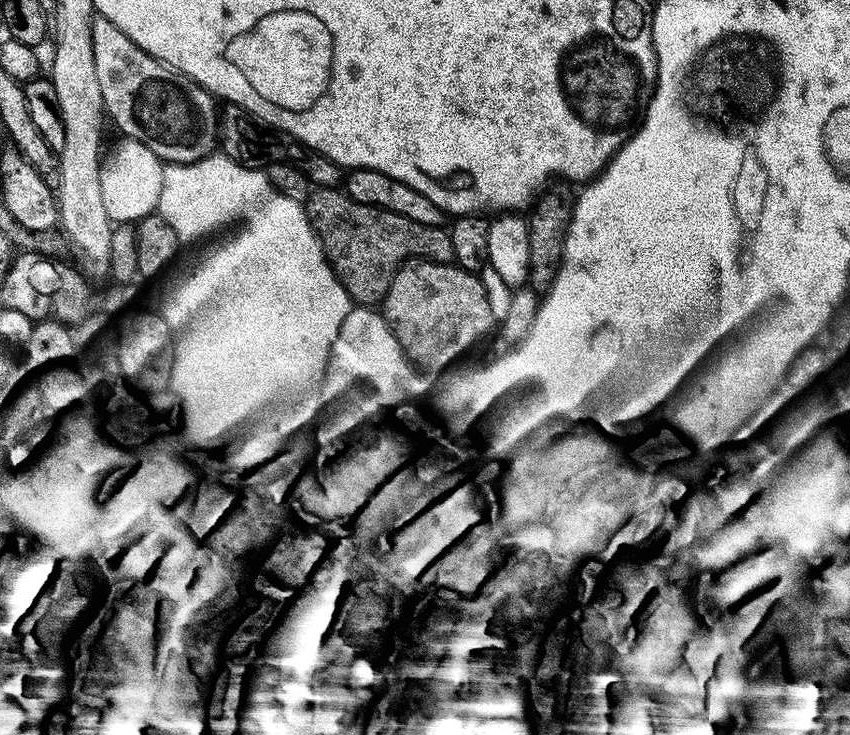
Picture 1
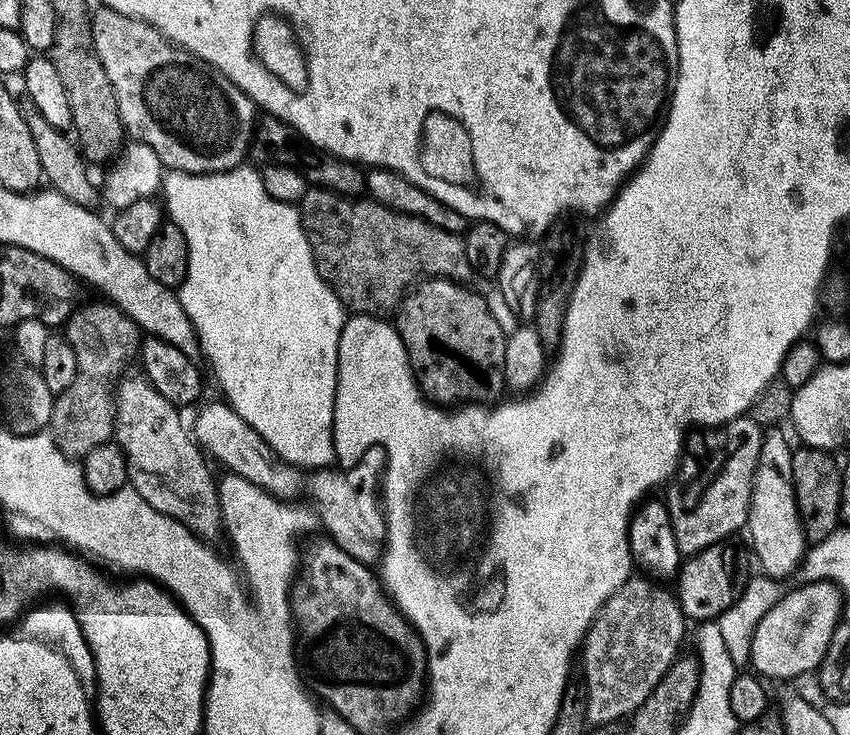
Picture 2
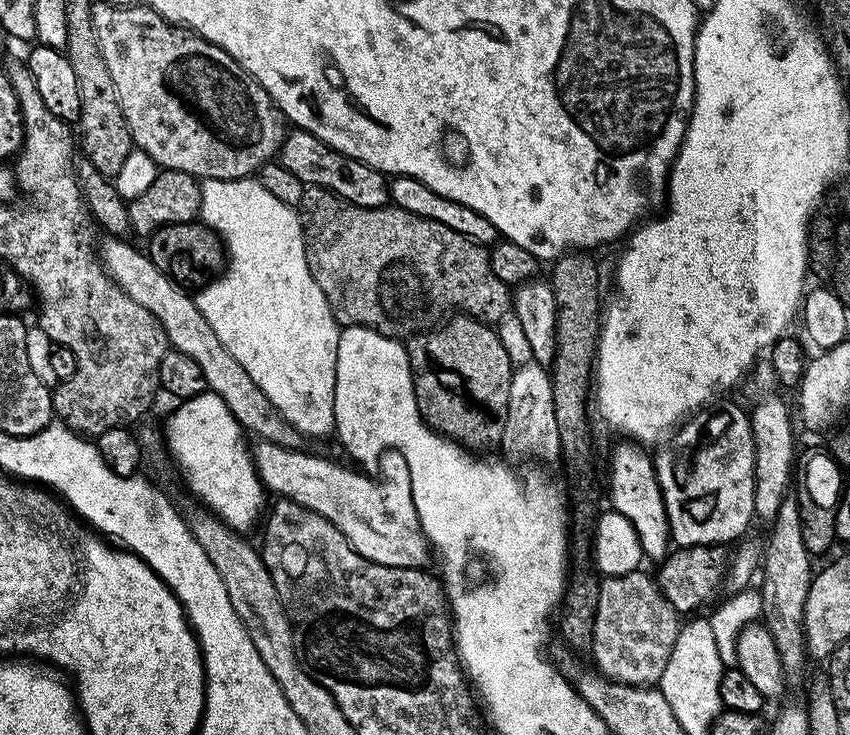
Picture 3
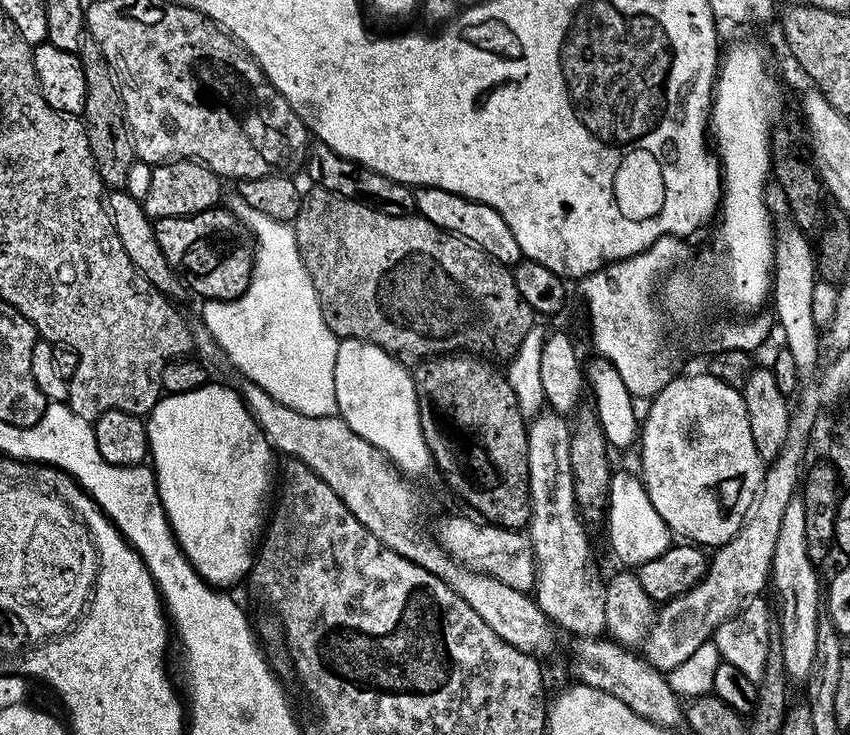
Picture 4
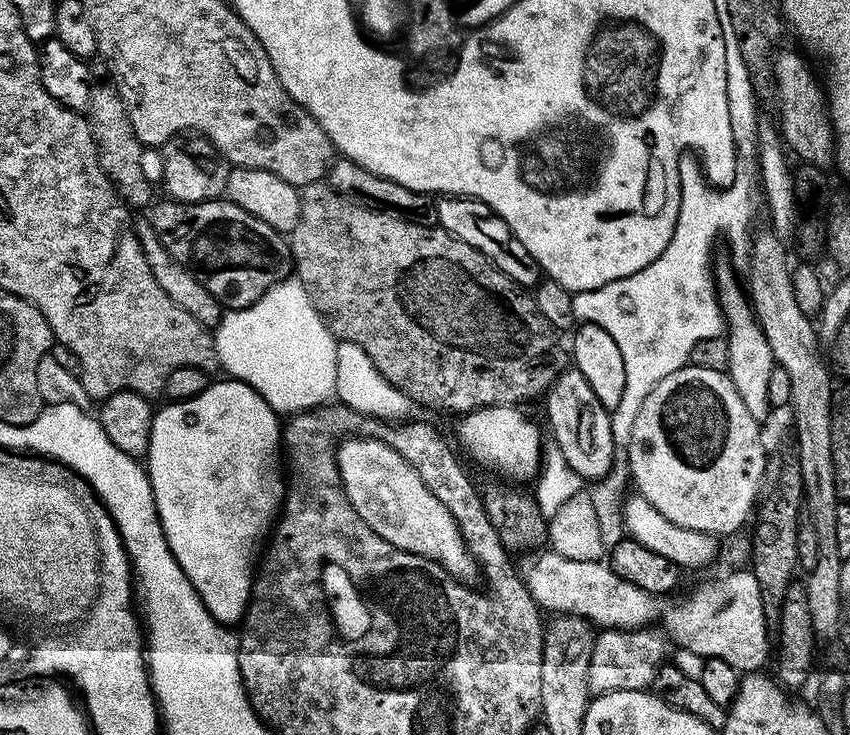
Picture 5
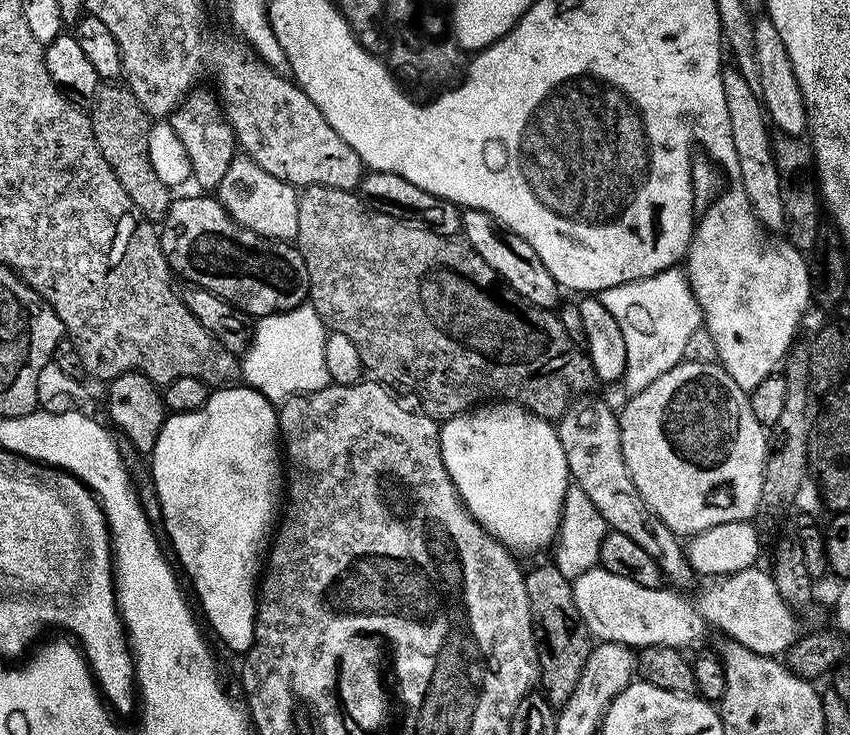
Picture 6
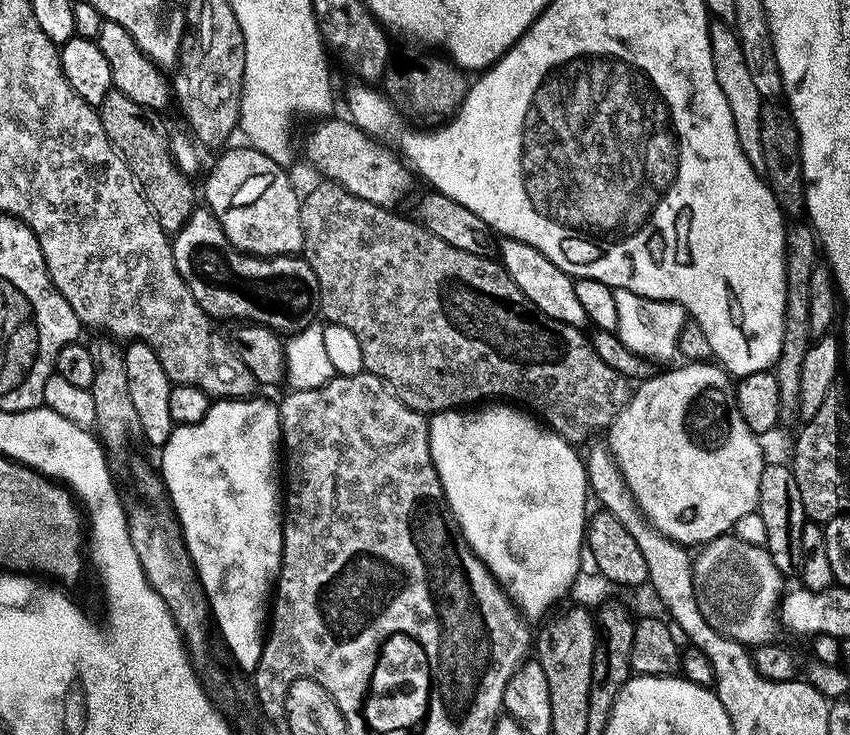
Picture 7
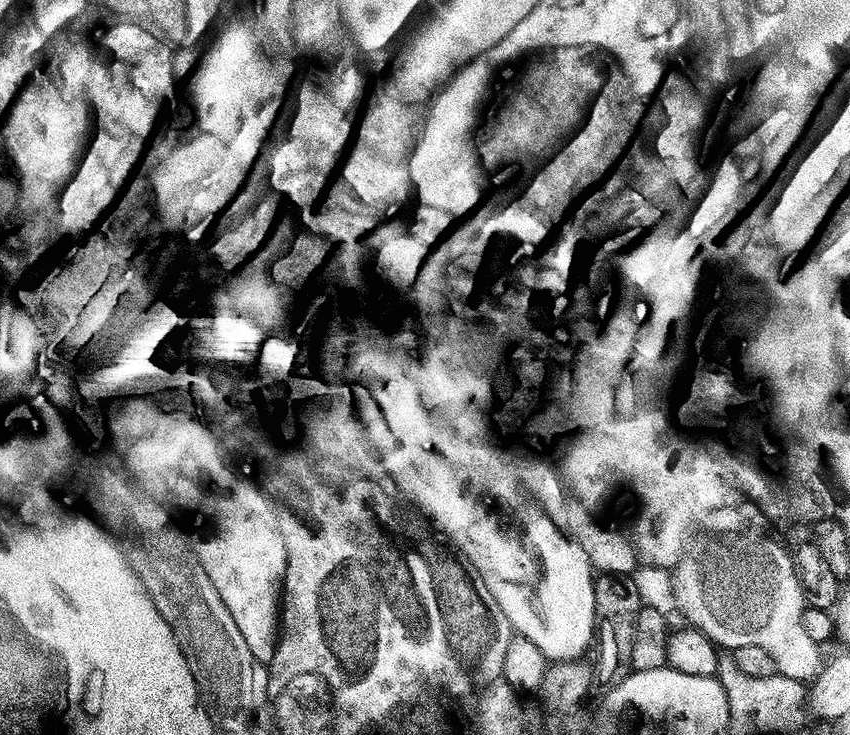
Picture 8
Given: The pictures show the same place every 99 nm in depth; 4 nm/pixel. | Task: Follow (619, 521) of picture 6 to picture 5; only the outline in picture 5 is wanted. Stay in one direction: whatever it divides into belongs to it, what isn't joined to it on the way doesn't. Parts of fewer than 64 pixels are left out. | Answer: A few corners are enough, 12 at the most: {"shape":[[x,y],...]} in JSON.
{"shape":[[575,367],[548,387],[551,439],[584,482],[614,462],[610,412]]}

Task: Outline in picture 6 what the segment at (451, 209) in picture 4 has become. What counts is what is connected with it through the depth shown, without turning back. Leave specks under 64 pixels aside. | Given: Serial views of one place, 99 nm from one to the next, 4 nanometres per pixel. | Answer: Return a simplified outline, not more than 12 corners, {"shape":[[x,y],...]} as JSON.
{"shape":[[477,208],[463,239],[524,300],[555,309],[562,289],[534,246]]}

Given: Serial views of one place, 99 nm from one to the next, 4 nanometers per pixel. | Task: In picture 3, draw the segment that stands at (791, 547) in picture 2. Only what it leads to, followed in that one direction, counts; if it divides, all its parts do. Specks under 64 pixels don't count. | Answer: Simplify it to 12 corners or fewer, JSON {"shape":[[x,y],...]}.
{"shape":[[788,408],[751,409],[756,516],[778,514],[796,458]]}

